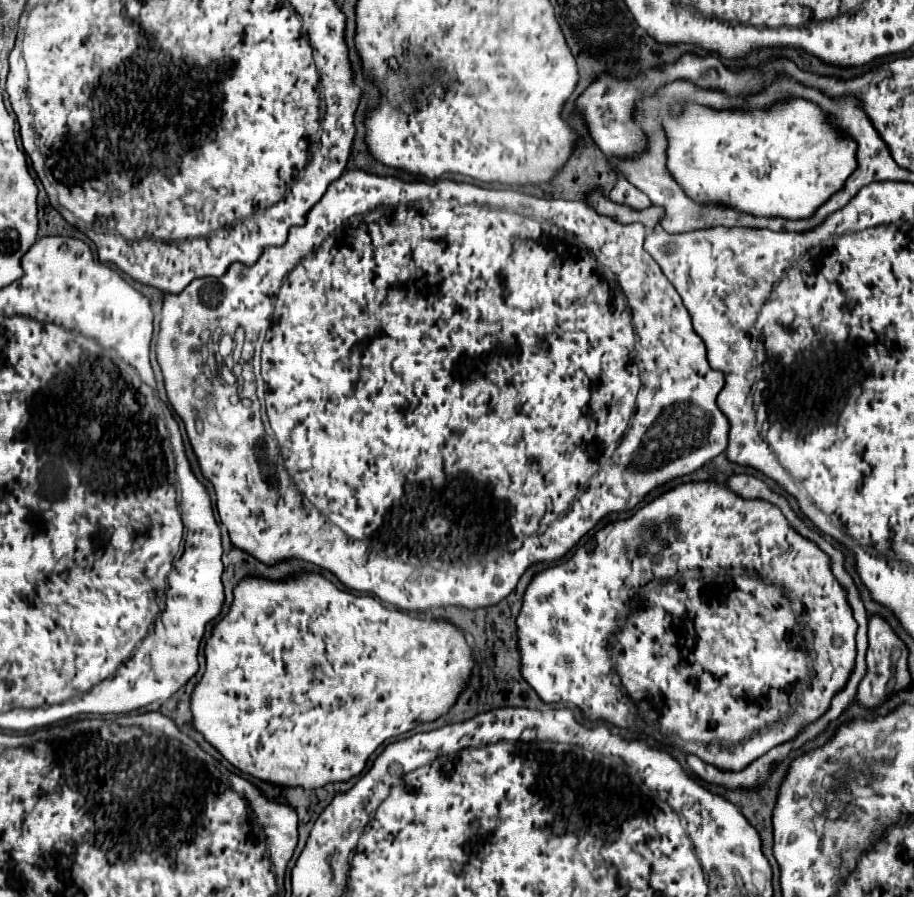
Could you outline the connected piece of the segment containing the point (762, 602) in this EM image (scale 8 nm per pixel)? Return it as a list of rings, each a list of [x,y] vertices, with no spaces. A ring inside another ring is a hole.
[[[712,479],[680,483],[674,489],[668,489],[650,503],[646,503],[632,517],[612,521],[600,531],[596,531],[594,537],[588,539],[584,545],[580,545],[566,563],[542,569],[532,577],[524,593],[522,609],[516,617],[518,653],[522,659],[520,675],[544,703],[574,705],[576,709],[582,711],[586,719],[591,721],[600,719],[616,727],[631,729],[633,732],[638,728],[649,737],[654,737],[658,743],[676,747],[684,755],[696,755],[704,763],[714,765],[716,769],[738,772],[754,759],[768,753],[772,747],[796,739],[806,725],[810,725],[828,711],[832,697],[846,687],[856,663],[854,637],[858,629],[858,623],[852,615],[852,607],[846,607],[846,603],[848,603],[846,589],[832,575],[830,557],[810,539],[794,531],[776,505],[764,499],[744,499],[736,495],[726,483],[718,483]],[[796,615],[807,624],[807,629],[814,631],[814,639],[810,643],[804,641],[802,631],[800,633],[794,631]],[[810,679],[812,687],[808,687],[802,693],[794,693],[792,687],[796,683],[806,683]]]

